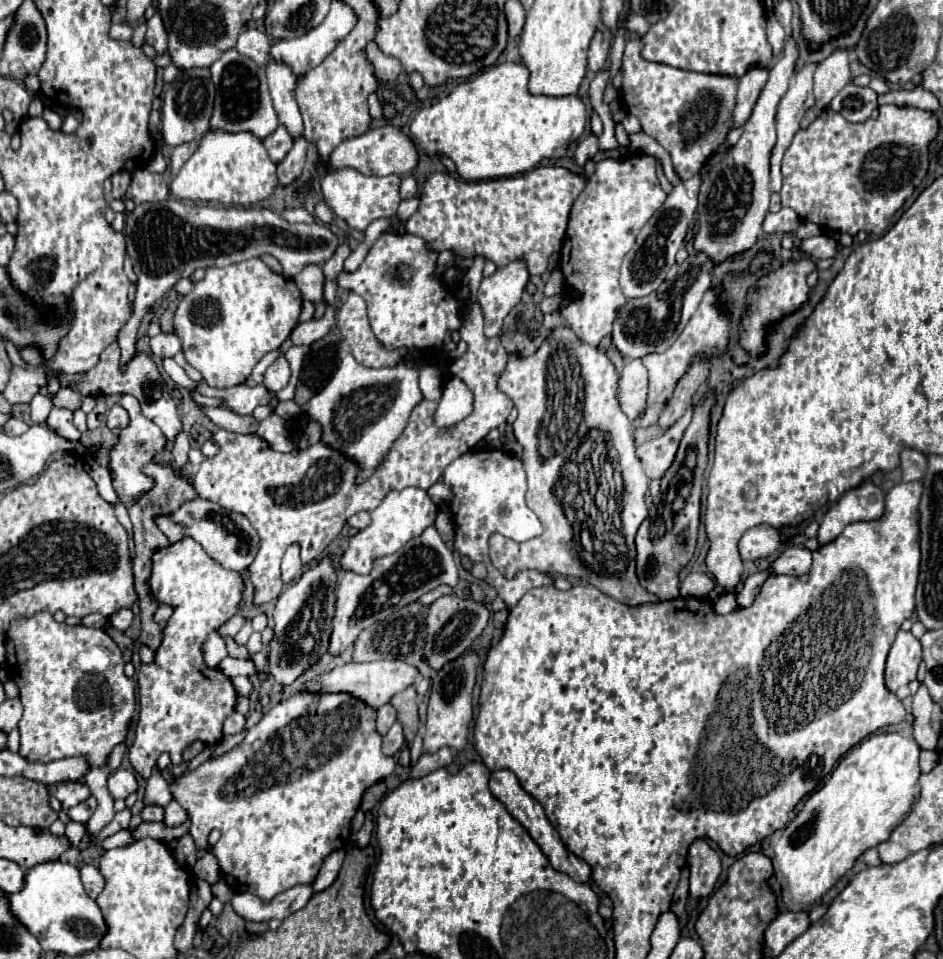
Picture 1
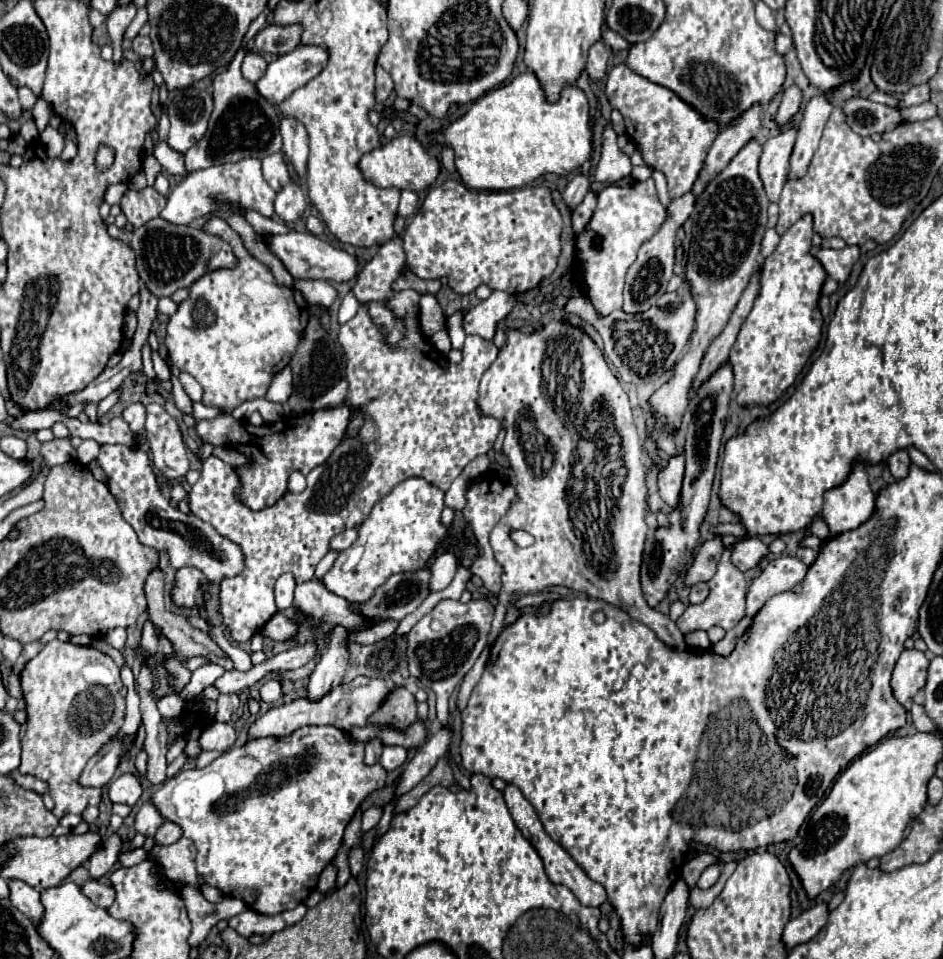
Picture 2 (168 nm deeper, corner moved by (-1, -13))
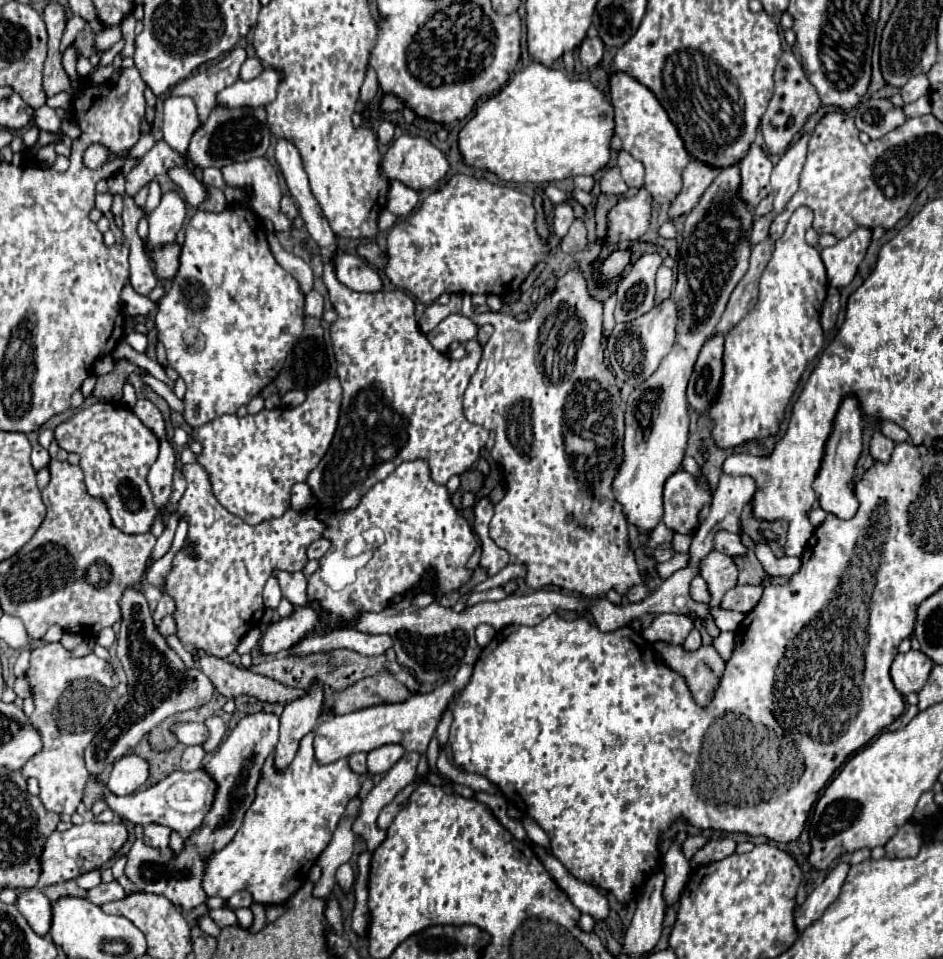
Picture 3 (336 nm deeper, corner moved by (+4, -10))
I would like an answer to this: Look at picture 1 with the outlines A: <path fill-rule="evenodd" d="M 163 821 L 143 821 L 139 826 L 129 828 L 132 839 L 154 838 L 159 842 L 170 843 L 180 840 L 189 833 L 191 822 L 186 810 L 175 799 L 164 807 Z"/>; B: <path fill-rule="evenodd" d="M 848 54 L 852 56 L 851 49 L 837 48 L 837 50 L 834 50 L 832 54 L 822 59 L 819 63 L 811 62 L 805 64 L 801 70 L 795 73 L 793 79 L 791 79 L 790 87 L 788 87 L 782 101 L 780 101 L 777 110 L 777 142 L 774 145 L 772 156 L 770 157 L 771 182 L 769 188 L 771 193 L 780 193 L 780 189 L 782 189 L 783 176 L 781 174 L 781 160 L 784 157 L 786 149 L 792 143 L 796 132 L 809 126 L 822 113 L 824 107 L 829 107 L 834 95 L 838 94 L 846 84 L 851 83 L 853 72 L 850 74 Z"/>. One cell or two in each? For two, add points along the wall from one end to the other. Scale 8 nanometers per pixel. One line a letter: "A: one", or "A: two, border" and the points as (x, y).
A: two, border (188, 819), (178, 825), (170, 826), (162, 821)
B: two, border (818, 63), (812, 79), (815, 103), (802, 115), (799, 123), (801, 128)

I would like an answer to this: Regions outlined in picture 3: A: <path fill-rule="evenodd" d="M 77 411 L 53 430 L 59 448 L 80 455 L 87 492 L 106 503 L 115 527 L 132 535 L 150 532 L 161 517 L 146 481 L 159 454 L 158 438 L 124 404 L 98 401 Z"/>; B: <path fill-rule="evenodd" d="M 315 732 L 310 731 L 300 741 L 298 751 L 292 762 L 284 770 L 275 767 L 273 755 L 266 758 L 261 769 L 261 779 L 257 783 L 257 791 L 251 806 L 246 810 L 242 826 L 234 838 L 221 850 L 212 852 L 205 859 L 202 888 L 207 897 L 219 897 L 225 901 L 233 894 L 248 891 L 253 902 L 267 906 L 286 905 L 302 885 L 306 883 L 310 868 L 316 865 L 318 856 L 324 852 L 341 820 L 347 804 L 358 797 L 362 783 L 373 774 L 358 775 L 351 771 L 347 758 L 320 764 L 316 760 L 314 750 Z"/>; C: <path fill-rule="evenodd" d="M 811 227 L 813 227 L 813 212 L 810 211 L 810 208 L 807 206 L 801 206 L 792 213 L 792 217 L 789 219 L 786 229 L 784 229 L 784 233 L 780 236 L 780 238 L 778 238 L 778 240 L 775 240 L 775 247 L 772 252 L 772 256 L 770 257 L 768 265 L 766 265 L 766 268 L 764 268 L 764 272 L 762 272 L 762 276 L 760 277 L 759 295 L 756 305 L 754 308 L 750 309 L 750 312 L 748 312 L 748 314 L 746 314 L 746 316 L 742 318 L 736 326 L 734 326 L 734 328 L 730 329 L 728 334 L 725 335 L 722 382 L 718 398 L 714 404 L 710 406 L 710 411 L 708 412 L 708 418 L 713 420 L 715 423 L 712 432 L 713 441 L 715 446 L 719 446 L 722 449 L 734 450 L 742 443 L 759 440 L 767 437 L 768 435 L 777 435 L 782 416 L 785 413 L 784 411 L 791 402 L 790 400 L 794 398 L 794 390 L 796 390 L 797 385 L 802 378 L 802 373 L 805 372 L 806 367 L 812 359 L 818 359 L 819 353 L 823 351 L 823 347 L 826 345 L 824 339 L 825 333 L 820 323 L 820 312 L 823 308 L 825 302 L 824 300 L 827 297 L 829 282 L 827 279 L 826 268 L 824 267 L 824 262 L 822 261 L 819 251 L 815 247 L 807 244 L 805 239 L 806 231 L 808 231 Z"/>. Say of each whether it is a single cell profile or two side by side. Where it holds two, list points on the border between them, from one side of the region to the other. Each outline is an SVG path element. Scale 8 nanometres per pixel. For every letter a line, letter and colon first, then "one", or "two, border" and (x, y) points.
A: one
B: one
C: one

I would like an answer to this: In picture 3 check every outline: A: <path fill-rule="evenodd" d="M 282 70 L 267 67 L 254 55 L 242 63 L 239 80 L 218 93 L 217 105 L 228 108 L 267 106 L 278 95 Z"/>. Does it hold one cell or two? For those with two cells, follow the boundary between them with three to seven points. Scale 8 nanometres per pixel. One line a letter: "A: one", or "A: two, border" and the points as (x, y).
A: two, border (265, 66), (258, 75), (251, 79), (239, 79)

